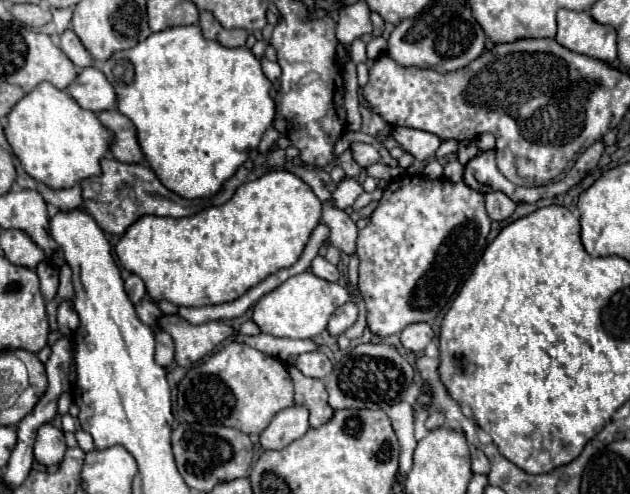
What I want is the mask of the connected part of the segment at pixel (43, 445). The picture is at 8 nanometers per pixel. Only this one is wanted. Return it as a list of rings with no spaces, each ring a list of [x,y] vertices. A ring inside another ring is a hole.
[[[52,424],[40,426],[40,430],[36,434],[36,444],[34,444],[34,458],[36,458],[36,462],[40,462],[44,466],[58,464],[62,460],[64,452],[66,452],[64,432],[58,430]]]

